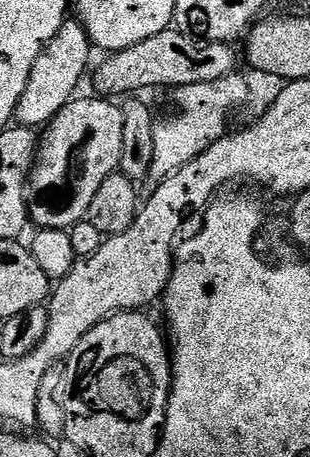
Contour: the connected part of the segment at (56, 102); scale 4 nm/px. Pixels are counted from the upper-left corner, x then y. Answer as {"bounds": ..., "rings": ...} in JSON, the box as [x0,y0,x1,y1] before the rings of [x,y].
{"bounds":[16,17,95,128],"rings":[[[66,17],[59,32],[46,44],[43,52],[39,52],[39,60],[31,68],[31,76],[27,76],[27,88],[23,88],[23,96],[19,96],[16,121],[22,126],[44,128],[55,115],[78,97],[81,81],[86,81],[90,69],[89,57],[95,54],[95,47],[90,42],[83,24],[76,17]]]}

